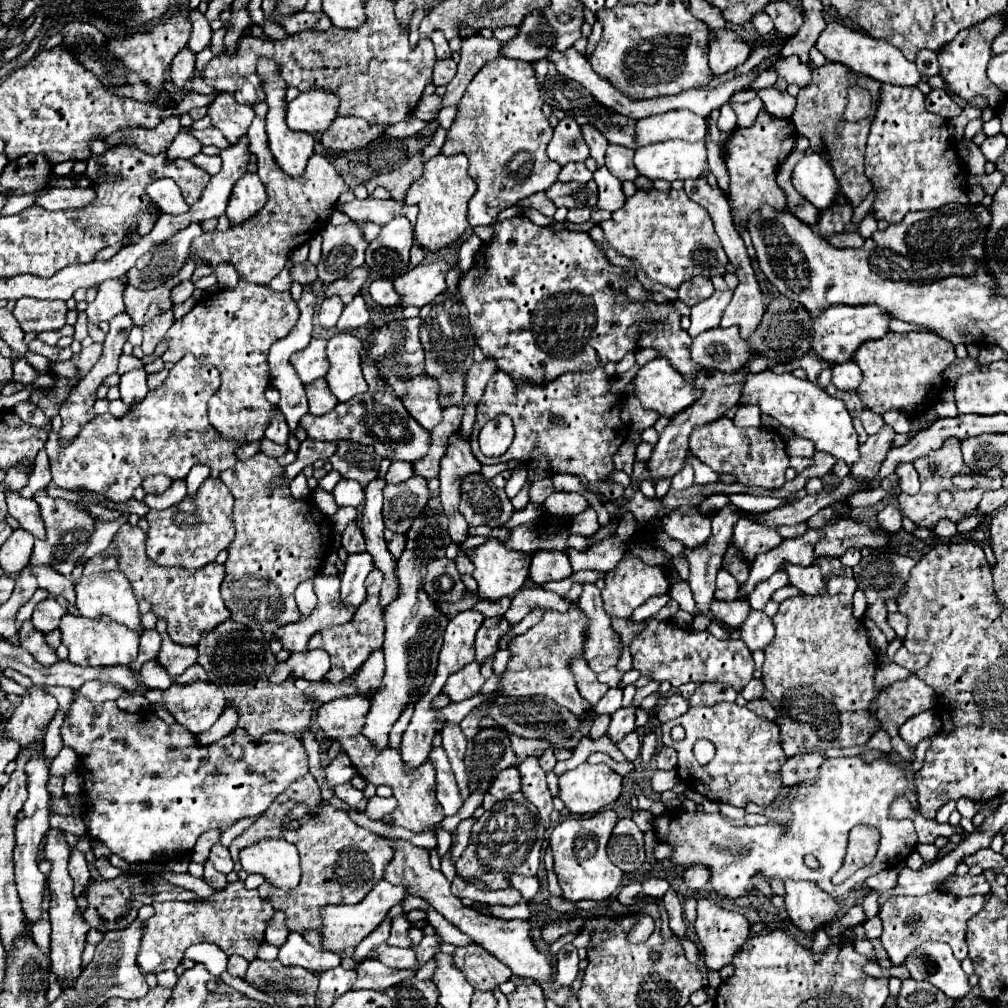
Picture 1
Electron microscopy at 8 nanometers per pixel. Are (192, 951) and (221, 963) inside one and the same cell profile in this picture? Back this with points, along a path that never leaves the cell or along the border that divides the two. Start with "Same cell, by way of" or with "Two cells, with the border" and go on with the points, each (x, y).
Same cell, by way of (207, 955)

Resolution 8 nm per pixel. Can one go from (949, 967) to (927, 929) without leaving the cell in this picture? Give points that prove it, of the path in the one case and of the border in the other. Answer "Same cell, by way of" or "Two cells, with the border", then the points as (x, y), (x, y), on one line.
Two cells, with the border (903, 964), (905, 958), (917, 946), (928, 941), (947, 943), (953, 949), (953, 954), (961, 961)

